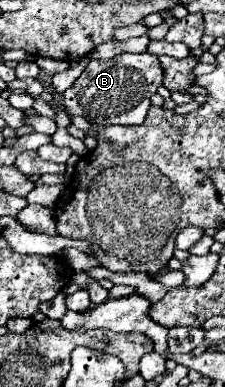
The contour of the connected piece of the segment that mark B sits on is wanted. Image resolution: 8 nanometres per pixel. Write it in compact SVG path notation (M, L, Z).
M120 53L110 61L90 61L76 83L66 89L64 109L68 115L80 115L96 125L140 125L150 109L150 97L160 85L162 67L154 55Z

